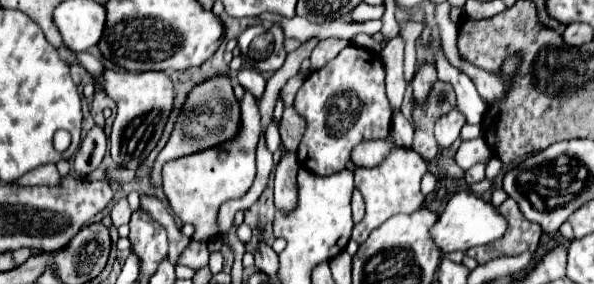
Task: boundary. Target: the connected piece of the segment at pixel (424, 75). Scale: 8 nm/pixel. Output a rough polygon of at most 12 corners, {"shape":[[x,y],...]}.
{"shape":[[433,65],[417,69],[411,81],[413,97],[423,105],[435,81]]}

